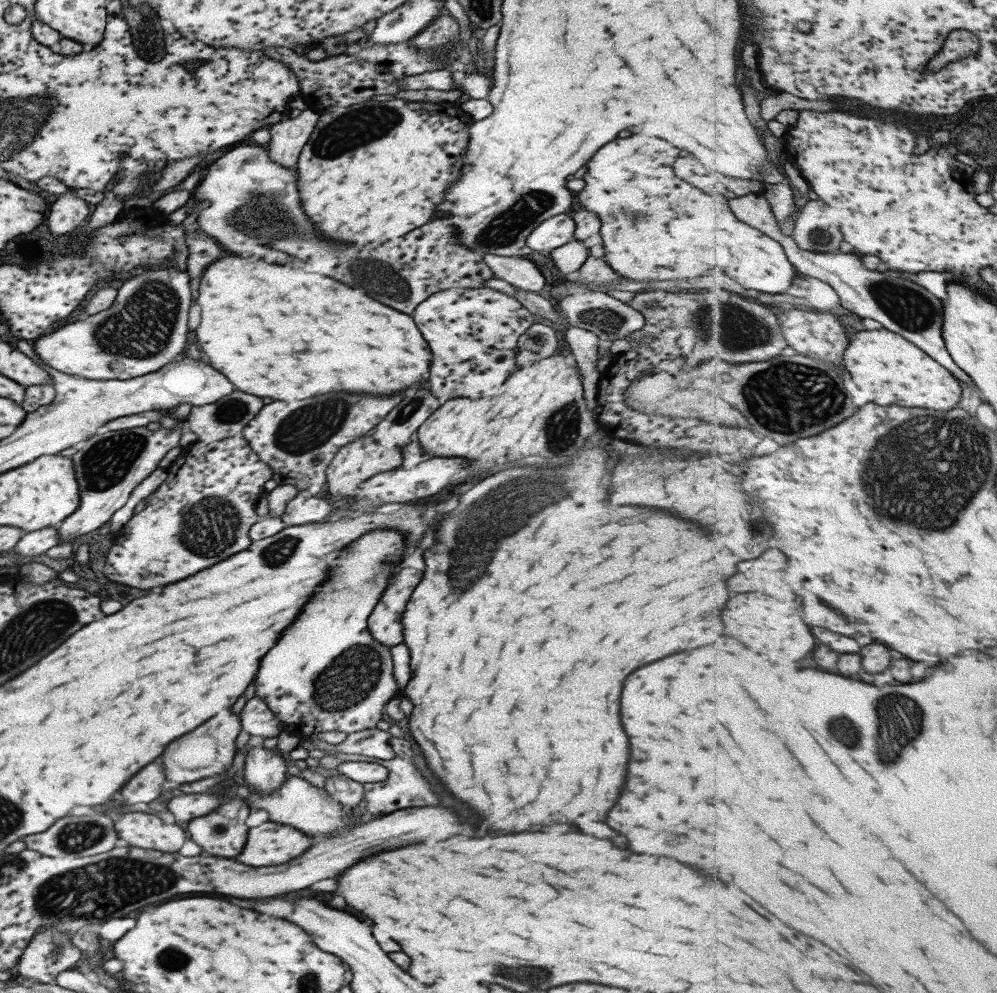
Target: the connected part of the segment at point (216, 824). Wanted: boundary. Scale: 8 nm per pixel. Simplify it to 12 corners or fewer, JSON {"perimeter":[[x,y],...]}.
{"perimeter":[[234,798],[188,824],[208,854],[234,858],[250,810]]}

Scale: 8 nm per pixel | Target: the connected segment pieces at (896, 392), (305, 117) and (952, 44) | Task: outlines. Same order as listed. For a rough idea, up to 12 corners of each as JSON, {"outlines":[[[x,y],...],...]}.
{"outlines":[[[892,330],[860,332],[846,368],[882,406],[954,410],[960,380]],[[319,113],[269,127],[269,159],[297,170],[298,157],[315,129]],[[955,30],[944,54],[932,62],[940,72],[952,62],[973,59],[981,38],[969,30]]]}

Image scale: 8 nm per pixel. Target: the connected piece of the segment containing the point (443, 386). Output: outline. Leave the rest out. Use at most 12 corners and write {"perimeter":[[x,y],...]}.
{"perimeter":[[490,287],[414,309],[441,404],[476,400],[517,368],[534,317]]}

